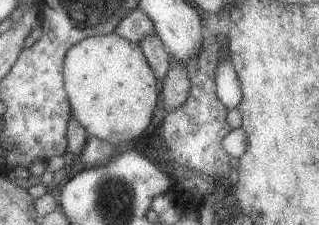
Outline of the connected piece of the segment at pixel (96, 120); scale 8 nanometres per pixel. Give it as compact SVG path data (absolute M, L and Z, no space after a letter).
M103 34L91 36L72 45L63 60L63 87L69 104L71 117L80 123L87 138L94 137L112 146L128 146L130 139L139 137L150 125L160 85L152 69L143 57L140 47L118 35Z

